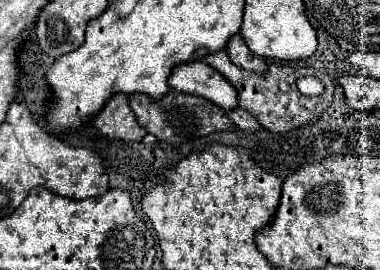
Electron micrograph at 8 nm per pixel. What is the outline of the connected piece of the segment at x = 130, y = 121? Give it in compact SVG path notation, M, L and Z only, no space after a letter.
M118 93L114 95L106 107L94 117L94 125L104 137L122 139L122 141L142 141L146 129L142 129L128 107L128 97Z

